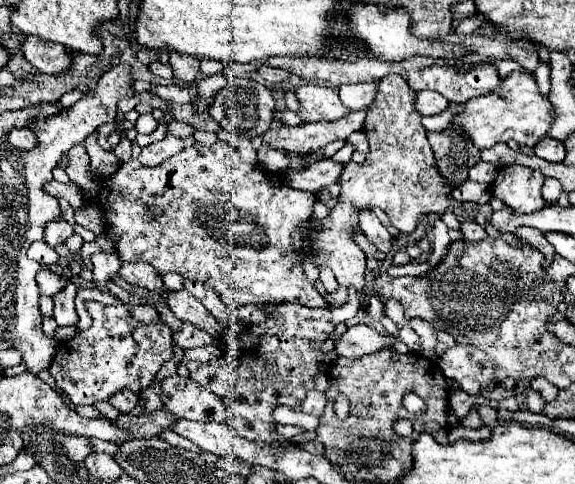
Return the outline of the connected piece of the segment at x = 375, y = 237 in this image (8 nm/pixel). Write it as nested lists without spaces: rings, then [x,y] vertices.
[[[361,211],[359,215],[361,215],[361,231],[369,239],[369,243],[375,245],[377,251],[389,253],[393,249],[391,233],[381,225],[381,221],[375,217],[373,211]]]

